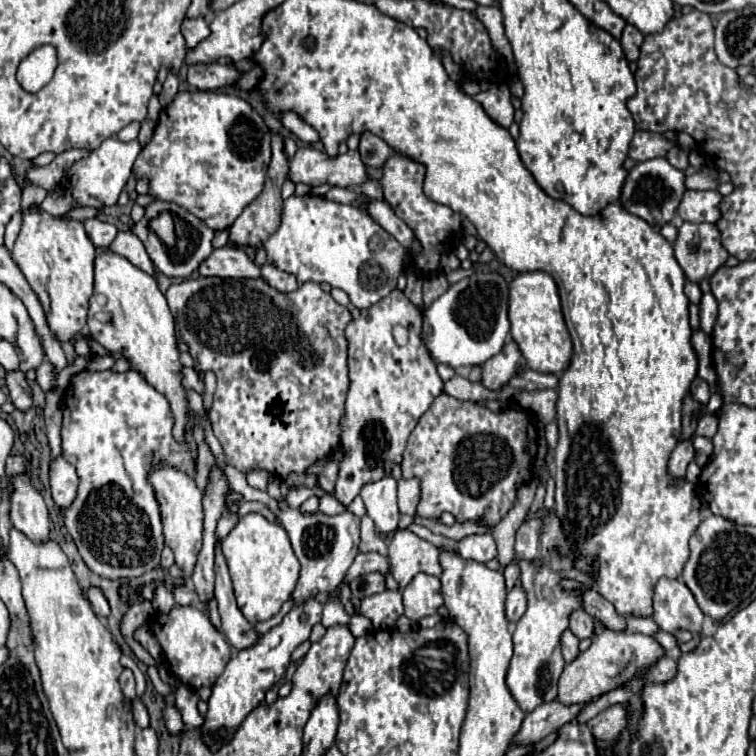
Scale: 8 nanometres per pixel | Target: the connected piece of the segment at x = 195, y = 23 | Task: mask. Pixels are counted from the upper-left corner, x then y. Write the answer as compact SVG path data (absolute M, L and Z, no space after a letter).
M185 18L181 24L181 34L187 46L193 48L197 46L197 42L201 42L201 38L209 36L209 24L205 22L205 18Z

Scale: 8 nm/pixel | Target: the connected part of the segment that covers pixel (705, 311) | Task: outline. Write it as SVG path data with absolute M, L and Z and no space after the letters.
M704 293L699 304L700 329L711 336L718 315L718 304L712 293Z

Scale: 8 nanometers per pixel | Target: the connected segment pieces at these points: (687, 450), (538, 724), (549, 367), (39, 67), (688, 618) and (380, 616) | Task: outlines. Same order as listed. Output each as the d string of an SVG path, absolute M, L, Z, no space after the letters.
M691 438L681 440L675 446L675 450L673 450L671 458L669 458L669 472L673 476L677 476L677 478L683 478L685 476L685 470L687 470L687 464L693 460L693 454L695 454L693 440Z
M545 702L533 712L527 712L519 732L513 736L513 744L535 744L547 734L555 732L563 724L571 722L583 706L561 706L561 702Z
M523 272L509 286L511 336L519 344L527 368L537 372L561 374L573 354L573 344L563 320L561 300L555 280L547 272Z
M41 46L19 64L17 80L23 88L31 88L31 92L37 92L53 78L55 68L57 52L53 50L53 46Z
M661 578L657 582L653 606L653 620L659 624L661 630L671 634L675 630L689 630L691 634L701 632L703 612L697 606L693 594L689 594L685 582L681 582L679 578Z
M385 590L361 600L359 614L373 622L375 630L391 630L397 618L403 614L401 594L393 590Z

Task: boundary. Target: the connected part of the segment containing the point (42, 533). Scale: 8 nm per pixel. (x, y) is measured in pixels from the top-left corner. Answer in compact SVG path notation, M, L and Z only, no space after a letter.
M29 472L13 476L11 486L11 524L35 542L45 542L49 538L49 512Z

